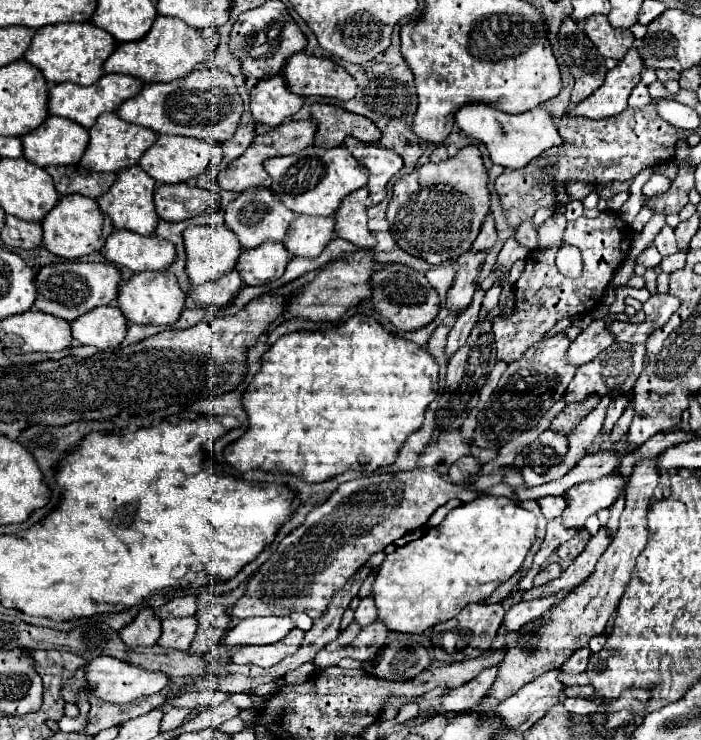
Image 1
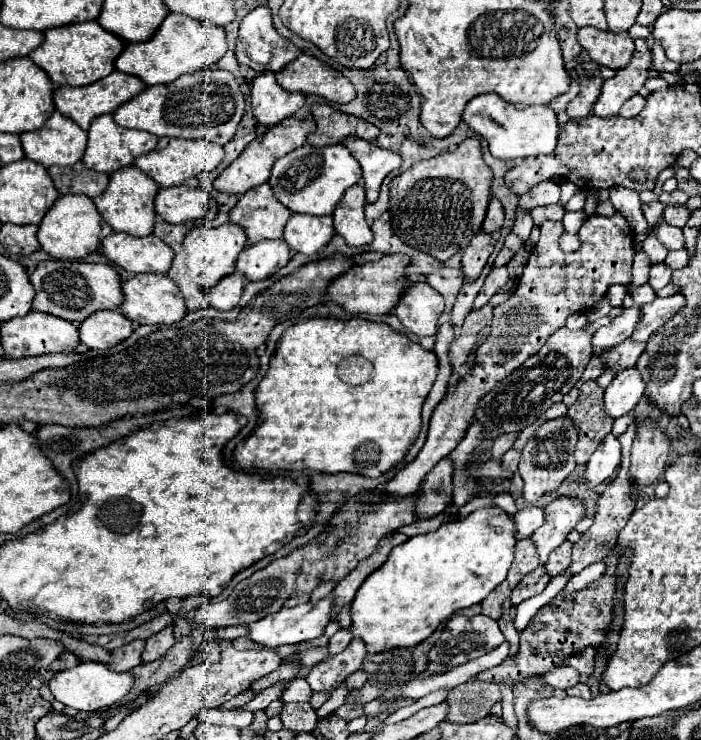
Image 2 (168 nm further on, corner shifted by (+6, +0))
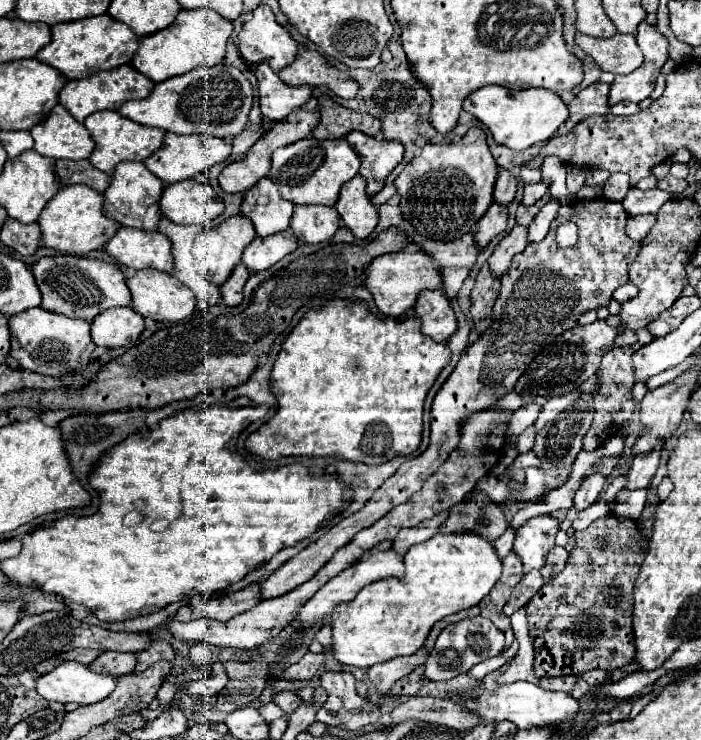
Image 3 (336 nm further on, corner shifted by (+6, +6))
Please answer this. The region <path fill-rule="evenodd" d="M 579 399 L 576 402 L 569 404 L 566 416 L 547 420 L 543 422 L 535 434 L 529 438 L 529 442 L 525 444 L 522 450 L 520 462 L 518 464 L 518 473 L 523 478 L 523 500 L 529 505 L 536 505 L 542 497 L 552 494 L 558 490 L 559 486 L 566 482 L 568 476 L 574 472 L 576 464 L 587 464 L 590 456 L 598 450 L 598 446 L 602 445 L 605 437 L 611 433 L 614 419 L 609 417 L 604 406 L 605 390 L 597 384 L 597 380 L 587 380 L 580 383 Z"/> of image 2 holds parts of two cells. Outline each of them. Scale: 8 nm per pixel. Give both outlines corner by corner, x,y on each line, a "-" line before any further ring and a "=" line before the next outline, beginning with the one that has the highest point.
597,380
580,383
578,389
579,399
569,404
566,417
573,419
578,426
579,441
574,452
576,464
586,465
590,456
611,433
614,419
605,409
605,390
597,384
=
566,416
547,420
535,430
535,434
528,441
522,450
518,473
521,474
524,482
523,500
529,505
536,505
542,497
558,490
559,486
574,472
576,467
574,452
579,441
578,426
573,419

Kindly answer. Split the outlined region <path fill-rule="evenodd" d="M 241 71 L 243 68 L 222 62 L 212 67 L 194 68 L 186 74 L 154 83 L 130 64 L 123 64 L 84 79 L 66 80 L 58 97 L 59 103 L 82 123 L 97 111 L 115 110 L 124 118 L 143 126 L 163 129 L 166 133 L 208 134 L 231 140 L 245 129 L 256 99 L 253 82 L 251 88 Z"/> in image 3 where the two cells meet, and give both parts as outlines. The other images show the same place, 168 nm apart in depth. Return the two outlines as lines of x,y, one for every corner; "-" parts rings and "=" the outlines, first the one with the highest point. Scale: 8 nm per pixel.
224,62
212,67
194,68
186,74
154,83
150,96
147,96
146,99
127,100
127,103
123,103
116,112
119,112
124,118
133,120
133,122
143,126
160,128
166,133
179,135
208,134
216,136
216,138
231,140
245,129
251,107
256,99
256,88
253,82
253,88
251,88
249,80
241,74
241,71
244,71
243,68
=
123,64
112,70
96,72
84,79
66,80
62,90
59,91
59,103
67,108
71,116
84,123
85,119
97,111
119,109
127,100
146,99
153,91
154,82
142,72
135,70
130,64

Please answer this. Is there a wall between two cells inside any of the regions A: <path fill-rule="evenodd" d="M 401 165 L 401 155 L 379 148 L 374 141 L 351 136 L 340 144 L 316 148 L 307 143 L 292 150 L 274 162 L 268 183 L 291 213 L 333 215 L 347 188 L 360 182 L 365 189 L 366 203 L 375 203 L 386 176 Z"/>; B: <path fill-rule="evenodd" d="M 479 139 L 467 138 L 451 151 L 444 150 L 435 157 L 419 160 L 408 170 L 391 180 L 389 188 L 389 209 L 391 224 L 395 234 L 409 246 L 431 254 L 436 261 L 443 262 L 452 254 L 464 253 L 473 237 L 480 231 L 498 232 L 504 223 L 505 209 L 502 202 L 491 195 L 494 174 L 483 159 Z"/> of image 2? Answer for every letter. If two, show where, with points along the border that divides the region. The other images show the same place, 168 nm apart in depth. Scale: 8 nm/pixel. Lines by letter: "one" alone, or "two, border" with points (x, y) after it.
A: two, border (341, 143), (360, 165), (361, 181)
B: two, border (492, 196), (487, 204), (485, 217), (481, 225), (482, 230)

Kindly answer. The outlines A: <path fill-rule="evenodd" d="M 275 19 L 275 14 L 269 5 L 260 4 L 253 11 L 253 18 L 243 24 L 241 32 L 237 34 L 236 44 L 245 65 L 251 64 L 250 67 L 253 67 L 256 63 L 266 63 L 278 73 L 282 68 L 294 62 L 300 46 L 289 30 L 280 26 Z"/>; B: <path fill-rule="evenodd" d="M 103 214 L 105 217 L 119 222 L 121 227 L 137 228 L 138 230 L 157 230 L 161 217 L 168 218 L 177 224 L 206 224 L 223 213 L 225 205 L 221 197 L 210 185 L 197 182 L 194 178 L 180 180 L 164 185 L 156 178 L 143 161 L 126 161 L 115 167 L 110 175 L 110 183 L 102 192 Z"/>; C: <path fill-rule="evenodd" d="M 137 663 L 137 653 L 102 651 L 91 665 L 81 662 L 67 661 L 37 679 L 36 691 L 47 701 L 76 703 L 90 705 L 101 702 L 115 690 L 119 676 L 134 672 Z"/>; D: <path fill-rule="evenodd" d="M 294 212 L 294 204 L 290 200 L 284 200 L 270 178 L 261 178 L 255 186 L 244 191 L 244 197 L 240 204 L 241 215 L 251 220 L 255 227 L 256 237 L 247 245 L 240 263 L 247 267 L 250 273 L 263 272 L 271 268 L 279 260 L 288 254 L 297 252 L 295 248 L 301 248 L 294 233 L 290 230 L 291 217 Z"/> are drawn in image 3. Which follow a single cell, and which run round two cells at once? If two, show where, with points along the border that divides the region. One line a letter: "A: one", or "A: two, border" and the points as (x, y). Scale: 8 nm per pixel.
A: one
B: two, border (164, 185), (158, 200), (158, 210), (162, 216)
C: two, border (90, 665), (94, 671), (117, 677)
D: two, border (289, 229), (283, 229), (266, 236), (256, 236)

